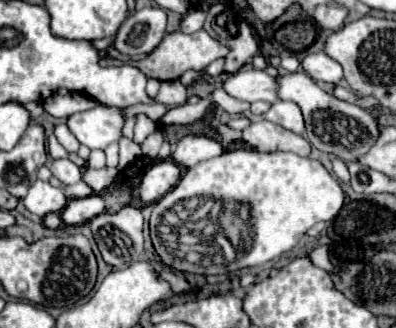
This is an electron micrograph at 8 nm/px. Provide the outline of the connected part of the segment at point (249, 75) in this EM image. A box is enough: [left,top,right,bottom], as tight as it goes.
[222,69,278,103]

